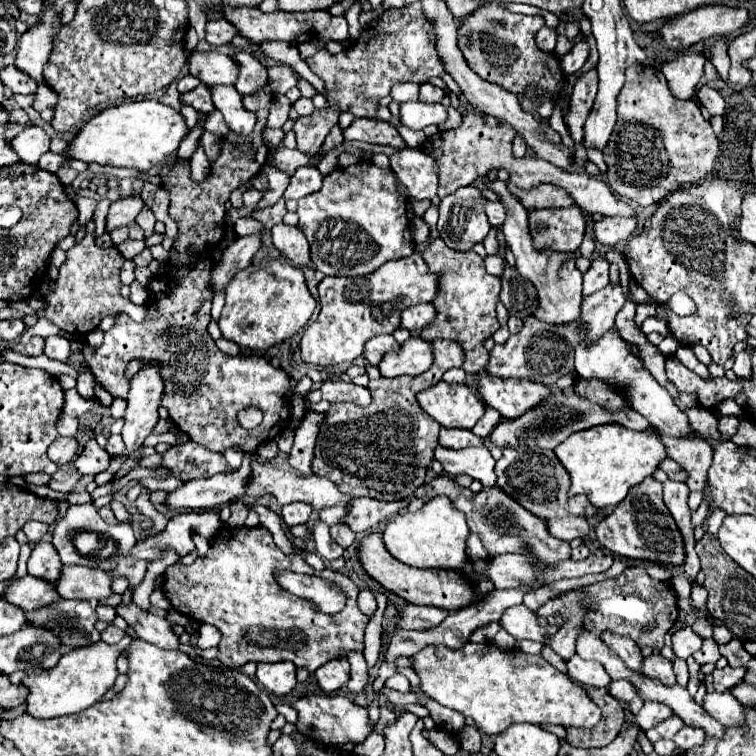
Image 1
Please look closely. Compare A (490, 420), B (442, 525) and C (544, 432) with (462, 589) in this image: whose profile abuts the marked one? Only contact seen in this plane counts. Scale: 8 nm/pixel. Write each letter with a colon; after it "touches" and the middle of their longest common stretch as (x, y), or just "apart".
A: apart
B: touches (409, 564)
C: apart

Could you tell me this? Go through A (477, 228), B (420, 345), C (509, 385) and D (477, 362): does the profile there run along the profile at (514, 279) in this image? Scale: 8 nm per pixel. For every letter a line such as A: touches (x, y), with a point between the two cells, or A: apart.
A: apart
B: apart
C: apart
D: touches (500, 289)

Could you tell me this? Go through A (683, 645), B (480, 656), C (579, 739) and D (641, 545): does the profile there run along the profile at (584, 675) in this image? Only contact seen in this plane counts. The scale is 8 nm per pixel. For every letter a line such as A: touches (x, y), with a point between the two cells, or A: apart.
A: apart
B: touches (575, 681)
C: touches (596, 686)
D: apart

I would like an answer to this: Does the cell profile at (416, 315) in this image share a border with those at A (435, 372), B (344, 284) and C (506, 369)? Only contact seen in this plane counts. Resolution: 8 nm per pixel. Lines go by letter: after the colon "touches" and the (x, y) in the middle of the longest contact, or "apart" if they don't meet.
A: apart
B: touches (412, 307)
C: apart

